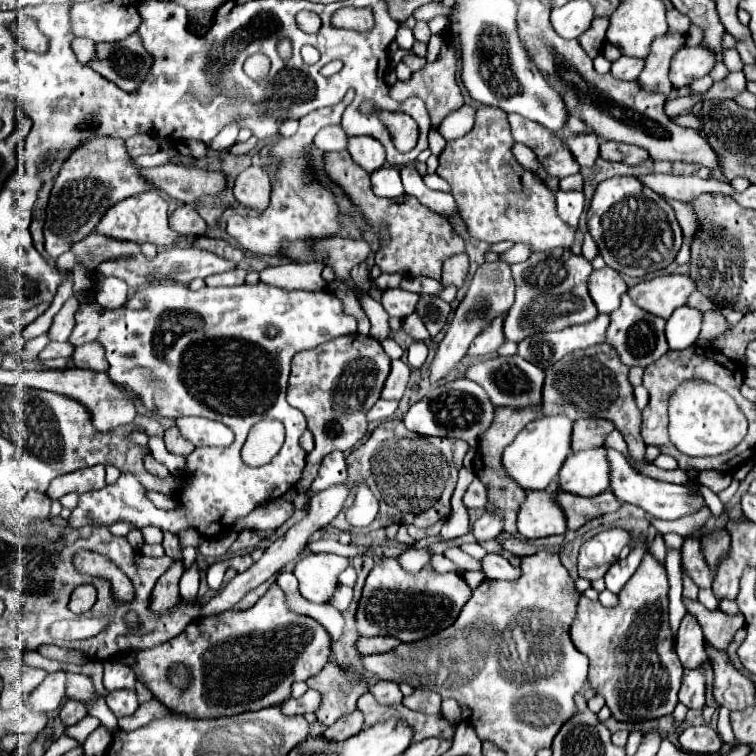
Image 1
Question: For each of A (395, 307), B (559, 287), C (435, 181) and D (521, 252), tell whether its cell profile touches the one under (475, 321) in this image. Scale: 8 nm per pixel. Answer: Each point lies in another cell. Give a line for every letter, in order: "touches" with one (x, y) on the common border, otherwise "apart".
A: apart
B: touches (514, 290)
C: apart
D: touches (504, 262)

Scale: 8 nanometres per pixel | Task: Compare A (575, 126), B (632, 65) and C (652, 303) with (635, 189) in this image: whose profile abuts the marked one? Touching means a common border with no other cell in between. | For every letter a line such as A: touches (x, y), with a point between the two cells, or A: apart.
A: apart
B: apart
C: touches (647, 277)

